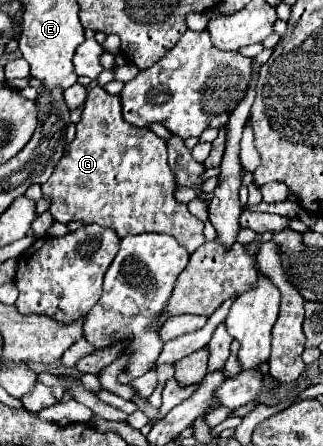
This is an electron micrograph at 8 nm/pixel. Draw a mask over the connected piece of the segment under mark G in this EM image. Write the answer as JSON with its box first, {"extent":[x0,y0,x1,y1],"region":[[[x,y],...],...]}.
{"extent":[42,87,204,253],"region":[[[94,87],[88,93],[82,121],[76,125],[76,137],[70,143],[68,153],[58,161],[52,177],[42,185],[42,195],[50,199],[50,213],[54,221],[60,223],[96,223],[102,227],[110,227],[122,239],[126,235],[136,233],[166,233],[176,237],[176,241],[188,251],[194,253],[204,243],[204,223],[196,219],[184,203],[174,199],[176,177],[168,165],[166,157],[166,141],[152,133],[150,129],[132,127],[122,119],[122,103],[118,95],[110,95],[102,87]]]}

